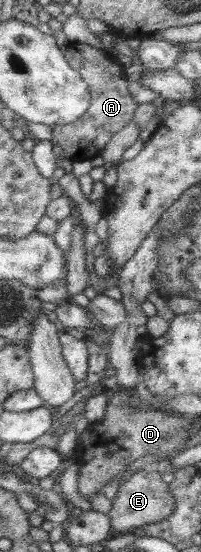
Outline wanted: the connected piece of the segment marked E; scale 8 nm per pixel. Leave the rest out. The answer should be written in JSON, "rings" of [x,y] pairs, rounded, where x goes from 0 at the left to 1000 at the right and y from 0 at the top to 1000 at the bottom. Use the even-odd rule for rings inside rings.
{"rings":[[[746,848],[677,853],[632,870],[612,870],[552,911],[557,920],[532,929],[542,951],[602,967],[687,966],[697,955],[826,940],[871,917],[831,884],[831,866],[811,866],[796,857]]]}

